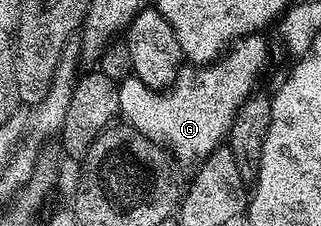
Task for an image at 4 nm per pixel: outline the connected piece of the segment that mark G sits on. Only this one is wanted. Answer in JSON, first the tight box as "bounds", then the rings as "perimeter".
{"bounds":[119,33,268,161],"perimeter":[[[260,33],[245,35],[244,38],[237,39],[223,57],[207,65],[185,66],[177,75],[176,82],[165,91],[154,91],[135,77],[119,80],[119,118],[127,126],[133,127],[138,133],[142,133],[173,156],[185,155],[188,159],[203,161],[209,153],[227,140],[228,131],[232,127],[238,109],[257,90],[256,82],[268,67],[268,43],[263,39],[264,37]]]}

